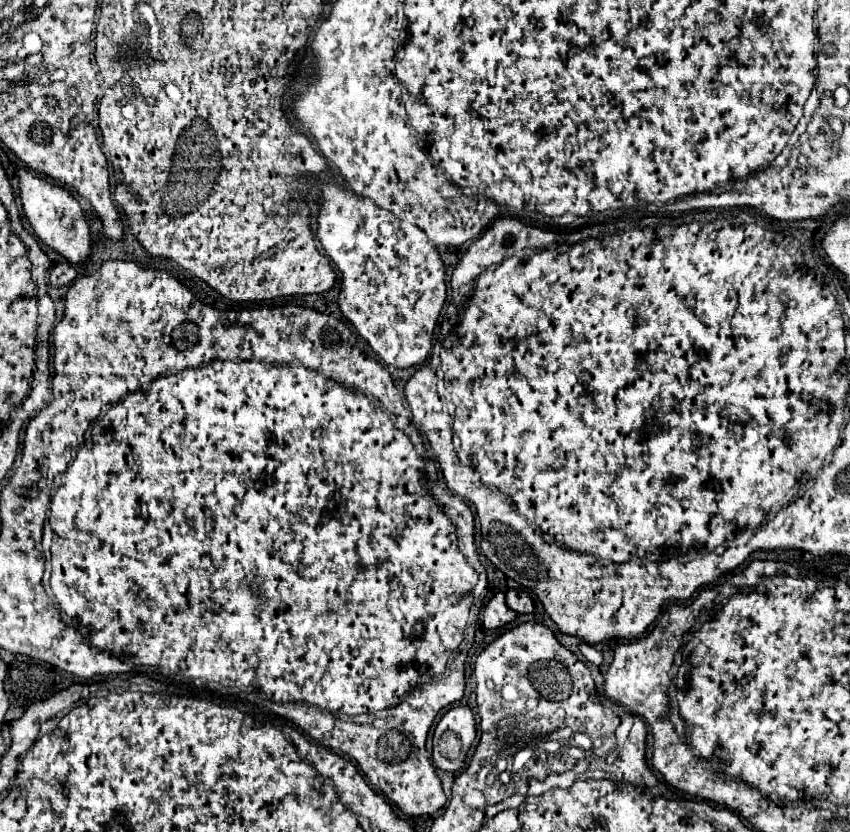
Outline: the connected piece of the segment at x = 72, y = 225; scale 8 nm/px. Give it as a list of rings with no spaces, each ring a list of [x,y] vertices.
[[[18,170],[16,176],[20,180],[20,198],[24,204],[24,212],[36,236],[44,244],[54,248],[60,256],[64,256],[68,262],[72,264],[84,262],[90,256],[90,228],[88,222],[84,220],[84,214],[76,198],[64,186],[50,180],[46,182],[44,178],[34,176],[32,172]]]

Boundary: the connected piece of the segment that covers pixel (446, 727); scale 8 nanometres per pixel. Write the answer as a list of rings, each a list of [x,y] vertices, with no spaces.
[[[468,706],[448,710],[434,730],[434,766],[444,772],[460,770],[474,738],[476,722],[472,710]]]

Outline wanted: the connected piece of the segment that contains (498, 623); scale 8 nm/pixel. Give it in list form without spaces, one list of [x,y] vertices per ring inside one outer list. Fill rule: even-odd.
[[[498,592],[492,596],[488,606],[484,608],[484,628],[486,630],[498,630],[512,620],[516,620],[518,614],[506,606],[506,594]]]

